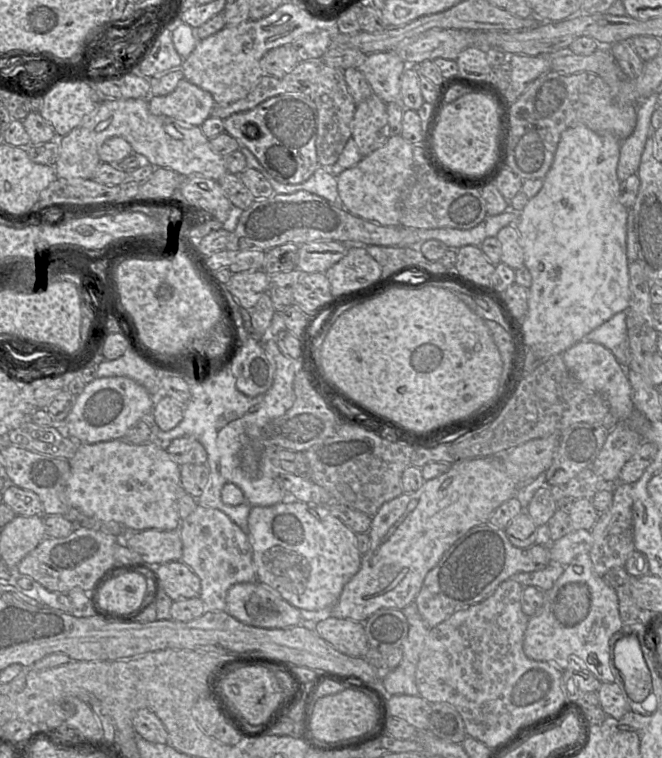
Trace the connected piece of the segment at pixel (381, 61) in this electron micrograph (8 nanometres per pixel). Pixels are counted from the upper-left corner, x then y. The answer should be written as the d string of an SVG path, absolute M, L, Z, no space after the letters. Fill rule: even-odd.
M382 51L367 54L365 61L358 67L368 81L373 94L386 104L402 104L400 94L400 78L407 64L394 51Z

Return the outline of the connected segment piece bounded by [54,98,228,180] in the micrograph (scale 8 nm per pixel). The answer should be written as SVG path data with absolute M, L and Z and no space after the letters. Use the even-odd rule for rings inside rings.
M138 98L101 100L77 127L57 138L59 156L54 166L56 177L93 179L101 163L99 149L111 137L124 138L134 153L146 157L155 168L169 168L180 177L201 175L218 180L228 172L224 157L212 150L210 140L202 133L200 126L186 124L166 115L154 115L149 110L148 98Z

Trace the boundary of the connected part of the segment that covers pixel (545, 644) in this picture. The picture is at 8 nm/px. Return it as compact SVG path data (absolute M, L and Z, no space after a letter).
M582 553L565 567L553 587L544 592L541 609L528 620L523 639L523 651L529 659L553 663L561 670L566 670L571 665L582 664L601 682L614 682L612 645L614 637L621 631L623 625L616 591L605 582L603 577L594 572L589 553Z

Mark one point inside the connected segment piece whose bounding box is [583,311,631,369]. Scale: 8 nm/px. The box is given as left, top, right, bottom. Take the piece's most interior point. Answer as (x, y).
(613, 334)

